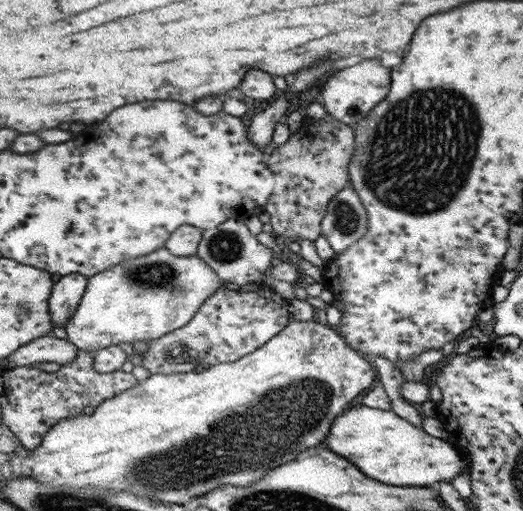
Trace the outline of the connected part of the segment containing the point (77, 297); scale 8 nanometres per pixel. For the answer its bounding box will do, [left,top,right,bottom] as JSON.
[50,274,87,329]

